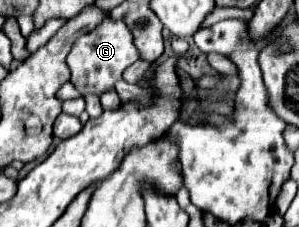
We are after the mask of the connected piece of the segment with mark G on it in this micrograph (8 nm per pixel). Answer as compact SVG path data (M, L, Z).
M105 19L91 33L79 37L67 57L67 65L71 69L71 83L81 95L103 95L111 91L119 79L123 79L123 71L139 59L137 47L133 45L133 35L129 33L123 21Z

